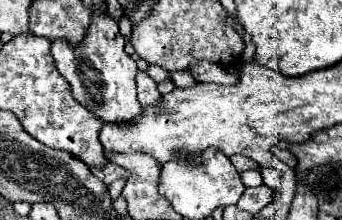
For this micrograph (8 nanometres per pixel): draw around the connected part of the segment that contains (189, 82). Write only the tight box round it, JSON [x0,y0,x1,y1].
[171,72,197,88]

